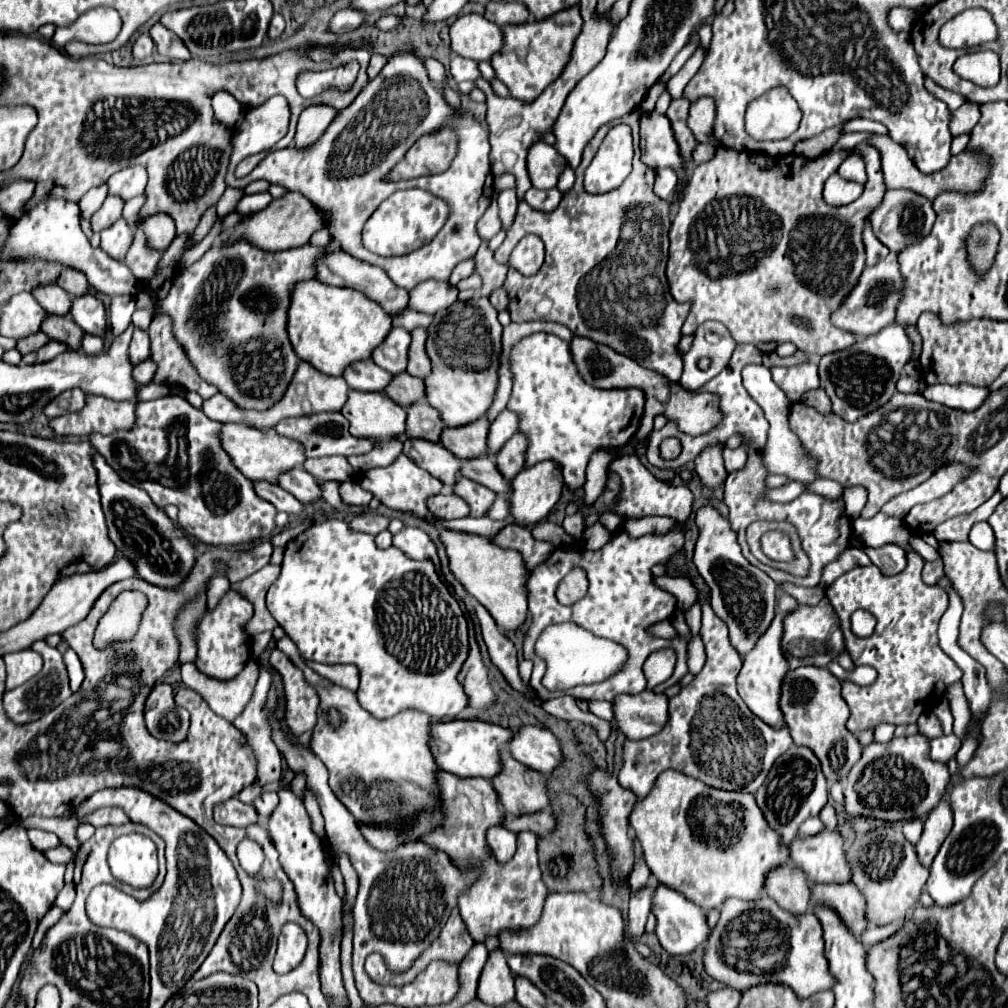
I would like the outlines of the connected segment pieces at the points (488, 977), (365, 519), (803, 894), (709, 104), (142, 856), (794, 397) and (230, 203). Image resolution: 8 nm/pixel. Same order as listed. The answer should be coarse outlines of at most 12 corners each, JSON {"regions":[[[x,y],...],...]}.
{"regions":[[[500,950],[488,954],[478,998],[490,1006],[514,1000],[514,976]],[[382,514],[356,516],[352,530],[380,534],[390,524]],[[776,866],[764,892],[792,914],[808,912],[804,872]],[[698,98],[688,112],[696,142],[718,146],[712,134],[716,106]],[[140,834],[108,850],[118,882],[148,888],[158,874],[156,846]],[[802,362],[772,368],[790,402],[820,386],[818,366]],[[226,188],[218,202],[218,218],[234,212],[242,190]]]}

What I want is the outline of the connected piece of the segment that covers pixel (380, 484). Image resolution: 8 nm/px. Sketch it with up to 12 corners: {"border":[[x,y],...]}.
{"border":[[404,454],[356,480],[384,506],[432,516],[442,482]]}

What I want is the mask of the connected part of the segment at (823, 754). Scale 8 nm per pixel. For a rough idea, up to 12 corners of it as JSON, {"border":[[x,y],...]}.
{"border":[[790,670],[780,708],[796,746],[844,780],[862,746],[846,730],[840,680]]}

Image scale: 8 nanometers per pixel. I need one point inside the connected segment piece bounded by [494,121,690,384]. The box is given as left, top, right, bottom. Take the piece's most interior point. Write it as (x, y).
(604, 276)

